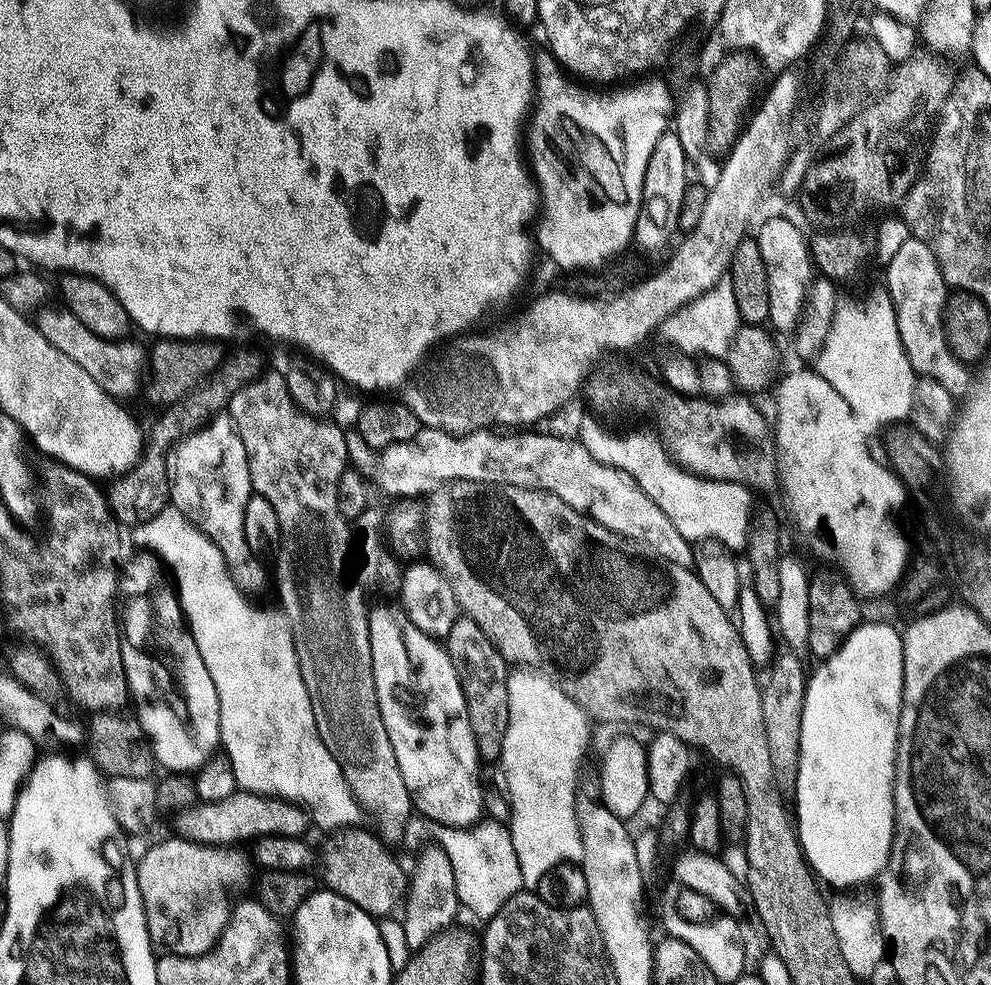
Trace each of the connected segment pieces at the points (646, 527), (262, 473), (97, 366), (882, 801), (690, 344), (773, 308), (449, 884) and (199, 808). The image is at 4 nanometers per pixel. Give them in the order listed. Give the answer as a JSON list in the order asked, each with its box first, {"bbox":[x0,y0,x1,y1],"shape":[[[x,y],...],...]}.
[{"bbox":[378,428,694,568],"shape":[[[424,428],[418,434],[418,438],[414,438],[410,442],[402,442],[398,446],[390,446],[379,457],[380,459],[380,474],[378,484],[384,487],[384,492],[393,498],[424,498],[433,492],[438,492],[442,488],[448,487],[450,484],[455,484],[457,480],[465,480],[466,482],[478,482],[479,484],[501,484],[502,486],[518,486],[519,488],[529,488],[530,490],[538,490],[539,492],[553,492],[558,498],[562,498],[562,502],[566,502],[566,506],[570,506],[574,510],[578,510],[582,515],[590,520],[597,520],[602,526],[606,526],[606,530],[610,530],[619,536],[626,538],[634,538],[634,542],[642,542],[646,546],[650,546],[650,550],[654,550],[654,554],[662,554],[662,558],[666,558],[672,564],[677,564],[683,568],[692,568],[694,564],[694,548],[693,545],[678,532],[678,526],[660,509],[659,505],[655,504],[640,488],[639,482],[627,474],[620,472],[618,469],[612,469],[610,466],[603,465],[594,458],[586,450],[586,446],[580,443],[579,439],[563,440],[560,436],[539,436],[539,431],[524,430],[519,434],[501,434],[496,430],[487,432],[475,432],[473,436],[451,436],[442,430],[434,430],[433,428]]]},{"bbox":[230,371,414,833],"shape":[[[278,371],[260,376],[252,384],[246,385],[238,394],[234,395],[230,407],[230,415],[236,423],[238,434],[242,438],[242,446],[246,446],[246,454],[250,462],[250,478],[252,479],[252,491],[255,495],[266,498],[274,510],[278,510],[278,522],[282,530],[280,539],[280,555],[275,561],[274,580],[280,583],[280,600],[282,611],[288,619],[289,628],[292,631],[294,642],[296,643],[297,656],[300,659],[302,678],[305,679],[306,690],[313,702],[313,714],[317,719],[318,734],[321,735],[322,742],[327,750],[338,762],[342,774],[346,778],[352,794],[356,798],[357,804],[365,813],[368,812],[376,819],[375,827],[381,833],[397,832],[403,833],[409,820],[414,816],[414,805],[410,790],[406,790],[406,778],[402,778],[402,770],[398,770],[398,757],[394,754],[394,745],[390,742],[390,734],[386,734],[386,722],[382,722],[382,706],[378,702],[378,690],[374,682],[374,662],[372,661],[372,643],[370,642],[370,604],[364,601],[364,592],[359,588],[361,585],[348,573],[348,559],[354,556],[354,536],[349,525],[345,523],[344,515],[338,502],[338,482],[342,482],[342,474],[348,471],[349,459],[347,452],[347,431],[340,429],[338,425],[331,424],[328,418],[317,418],[305,413],[292,401],[290,390],[287,388],[285,377]]]},{"bbox":[38,310,150,400],"shape":[[[70,310],[46,311],[39,313],[41,316],[40,320],[38,319],[38,327],[41,334],[45,336],[46,341],[66,354],[71,361],[78,362],[78,365],[100,384],[102,390],[120,400],[138,395],[143,388],[145,391],[146,373],[150,368],[150,356],[145,349],[143,352],[138,345],[132,344],[133,342],[98,338],[98,334],[86,330],[86,326],[82,326],[82,322],[78,322],[78,318]]]},{"bbox":[794,622,904,888],"shape":[[[864,622],[859,625],[841,643],[840,647],[823,661],[824,665],[815,673],[811,673],[808,681],[808,693],[806,694],[806,702],[804,703],[804,713],[802,714],[802,738],[800,739],[800,767],[796,769],[794,783],[796,783],[796,812],[794,808],[794,824],[798,829],[800,837],[800,847],[804,850],[804,858],[808,861],[808,867],[821,881],[824,880],[832,888],[860,888],[863,884],[879,881],[883,871],[888,866],[888,860],[892,856],[892,842],[896,838],[896,751],[898,750],[898,742],[900,741],[900,715],[902,714],[902,702],[904,701],[904,637],[901,629],[891,628],[891,623]]]},{"bbox":[661,278,742,359],"shape":[[[725,278],[722,283],[708,291],[706,295],[696,299],[693,303],[676,311],[670,319],[663,324],[661,335],[670,342],[679,353],[690,358],[704,354],[707,359],[725,359],[735,340],[735,336],[742,327],[736,294],[730,279]]]},{"bbox":[756,219,816,335],"shape":[[[787,219],[767,222],[756,234],[762,260],[768,274],[768,293],[770,299],[769,323],[782,334],[793,335],[802,321],[806,307],[806,297],[813,284],[816,269],[811,249],[805,233],[798,231]]]},{"bbox":[404,846,462,950],"shape":[[[428,846],[419,853],[416,876],[411,877],[404,912],[404,940],[413,950],[428,947],[437,936],[447,933],[448,928],[462,912],[458,890],[456,889],[455,870],[446,850],[439,846]]]},{"bbox":[175,791,311,847],"shape":[[[237,791],[230,797],[216,803],[199,803],[193,805],[176,817],[175,832],[181,839],[194,841],[196,844],[212,847],[233,847],[260,840],[262,837],[284,836],[303,837],[311,819],[305,809],[299,805],[289,804],[285,800],[254,795],[252,792]]]}]

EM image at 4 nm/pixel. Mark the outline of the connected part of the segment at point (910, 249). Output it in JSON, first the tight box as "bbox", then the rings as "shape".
{"bbox":[886,239,974,398],"shape":[[[905,239],[902,250],[886,265],[886,289],[897,312],[898,332],[902,346],[914,366],[917,377],[942,382],[946,390],[957,398],[967,397],[974,387],[974,376],[968,373],[969,365],[952,353],[944,329],[944,311],[948,309],[950,289],[938,266],[938,258],[921,240]]]}

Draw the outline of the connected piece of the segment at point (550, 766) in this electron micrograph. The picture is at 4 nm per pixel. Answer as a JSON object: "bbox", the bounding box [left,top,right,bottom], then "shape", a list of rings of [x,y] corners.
{"bbox":[504,670,592,890],"shape":[[[516,670],[510,675],[510,726],[504,739],[504,780],[512,799],[510,829],[522,870],[522,882],[528,890],[539,889],[545,875],[561,865],[579,865],[583,858],[583,840],[579,818],[576,817],[576,799],[582,788],[580,767],[588,756],[592,728],[588,716],[578,705],[566,702],[560,687],[531,670]]]}

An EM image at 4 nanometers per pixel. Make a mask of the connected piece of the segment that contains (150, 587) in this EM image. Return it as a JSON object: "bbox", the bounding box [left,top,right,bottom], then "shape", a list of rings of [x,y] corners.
{"bbox":[120,554,221,774],"shape":[[[140,554],[132,565],[127,565],[122,576],[120,596],[122,597],[122,658],[126,666],[128,691],[131,703],[136,704],[134,716],[151,741],[156,763],[168,774],[196,774],[210,764],[221,751],[220,699],[218,686],[202,662],[202,654],[194,642],[192,633],[184,618],[180,598],[173,581],[166,575],[166,568],[155,555]]]}

